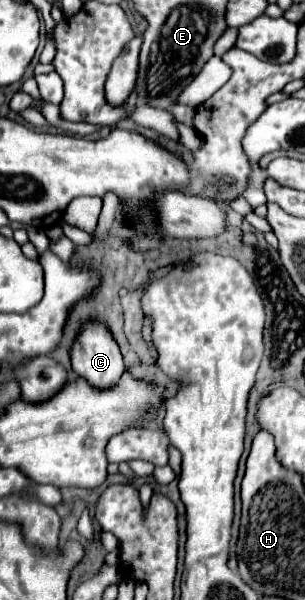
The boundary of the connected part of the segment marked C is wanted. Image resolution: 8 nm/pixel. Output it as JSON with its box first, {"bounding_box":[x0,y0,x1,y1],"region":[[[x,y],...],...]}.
{"bounding_box":[71,321,125,387],"region":[[[87,321],[71,347],[73,371],[93,387],[113,387],[125,371],[119,345],[103,321]]]}

